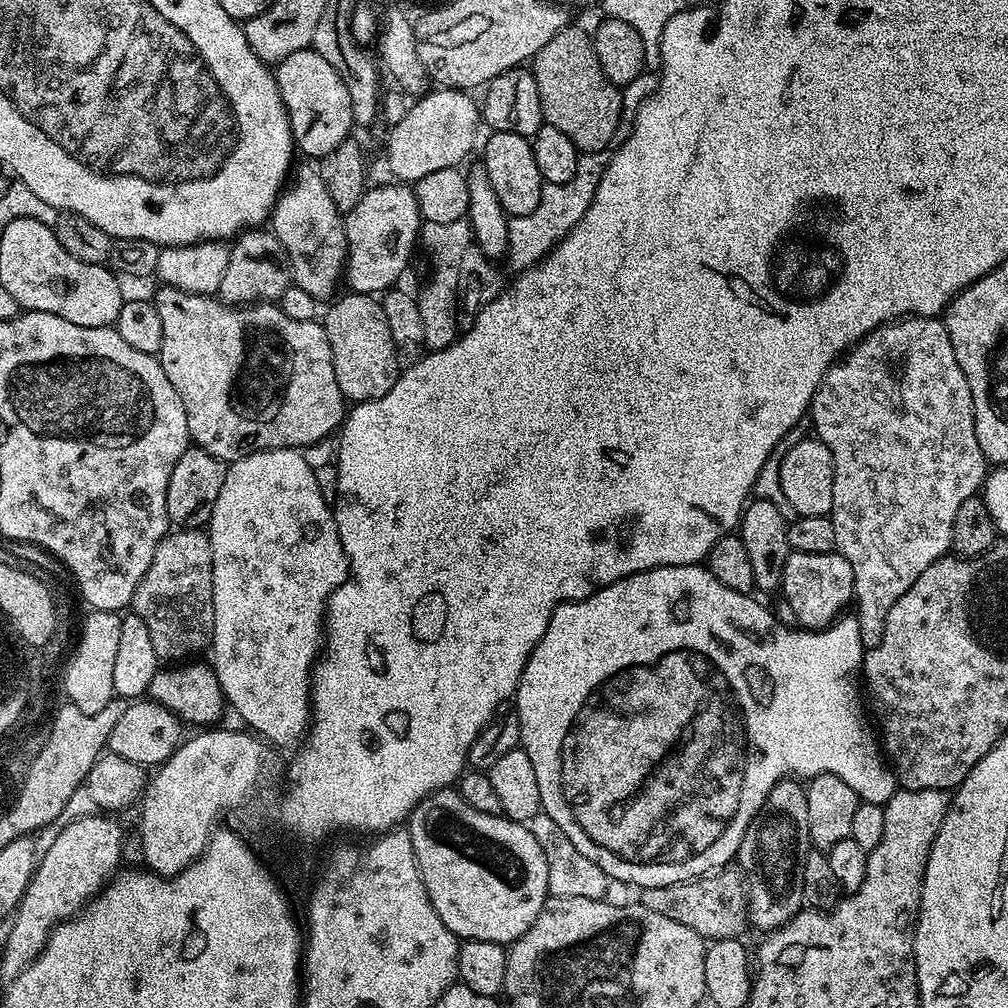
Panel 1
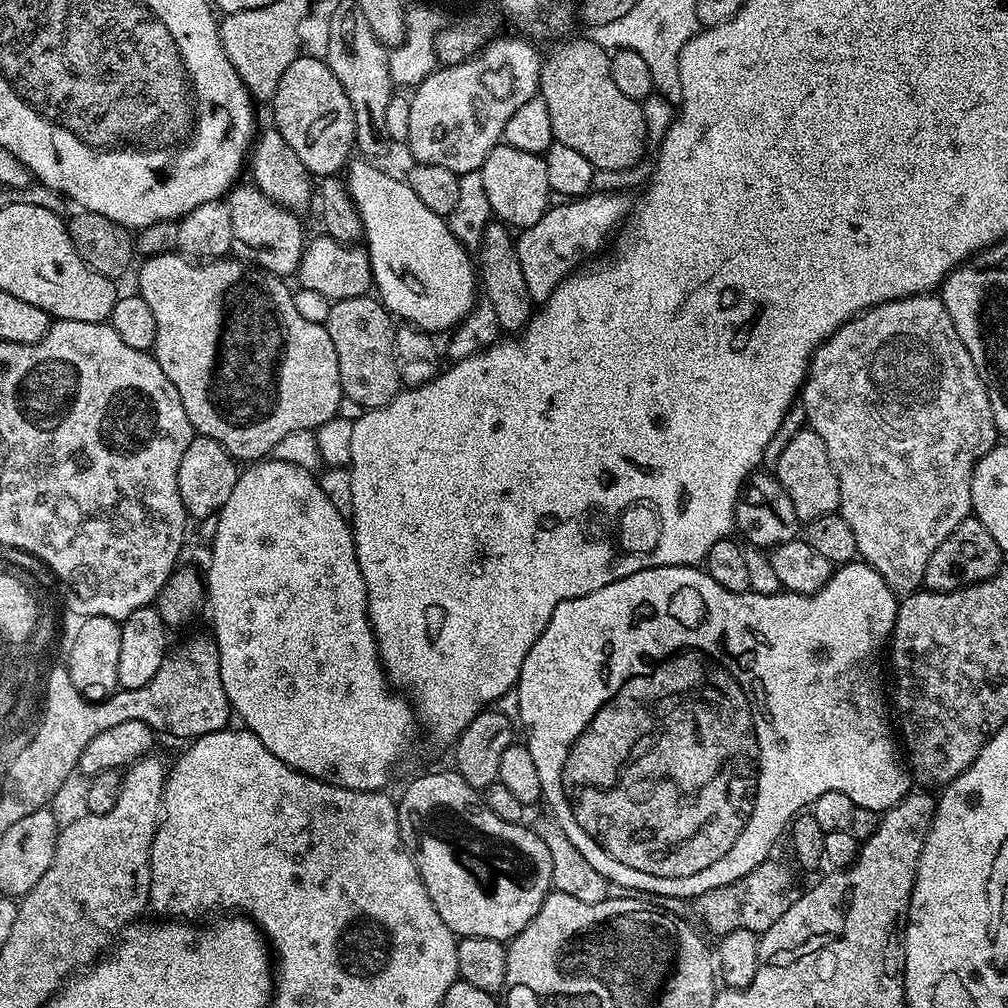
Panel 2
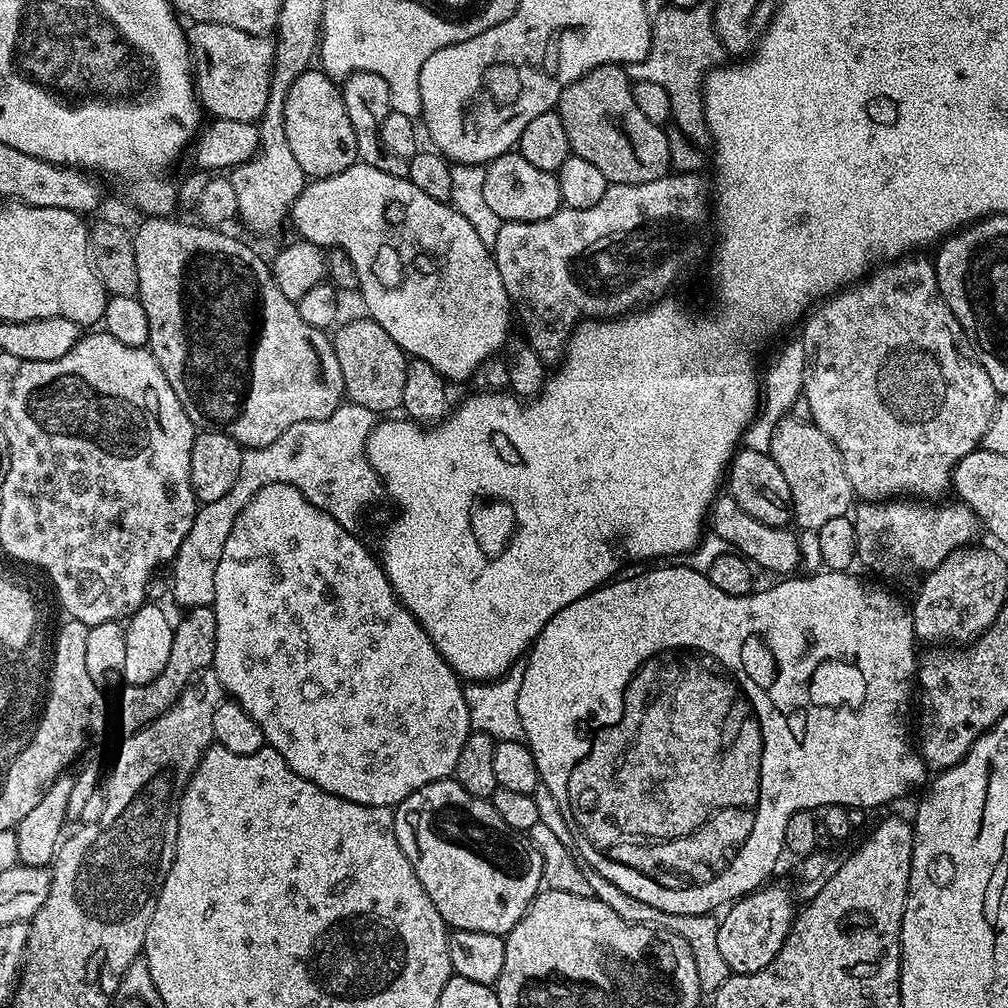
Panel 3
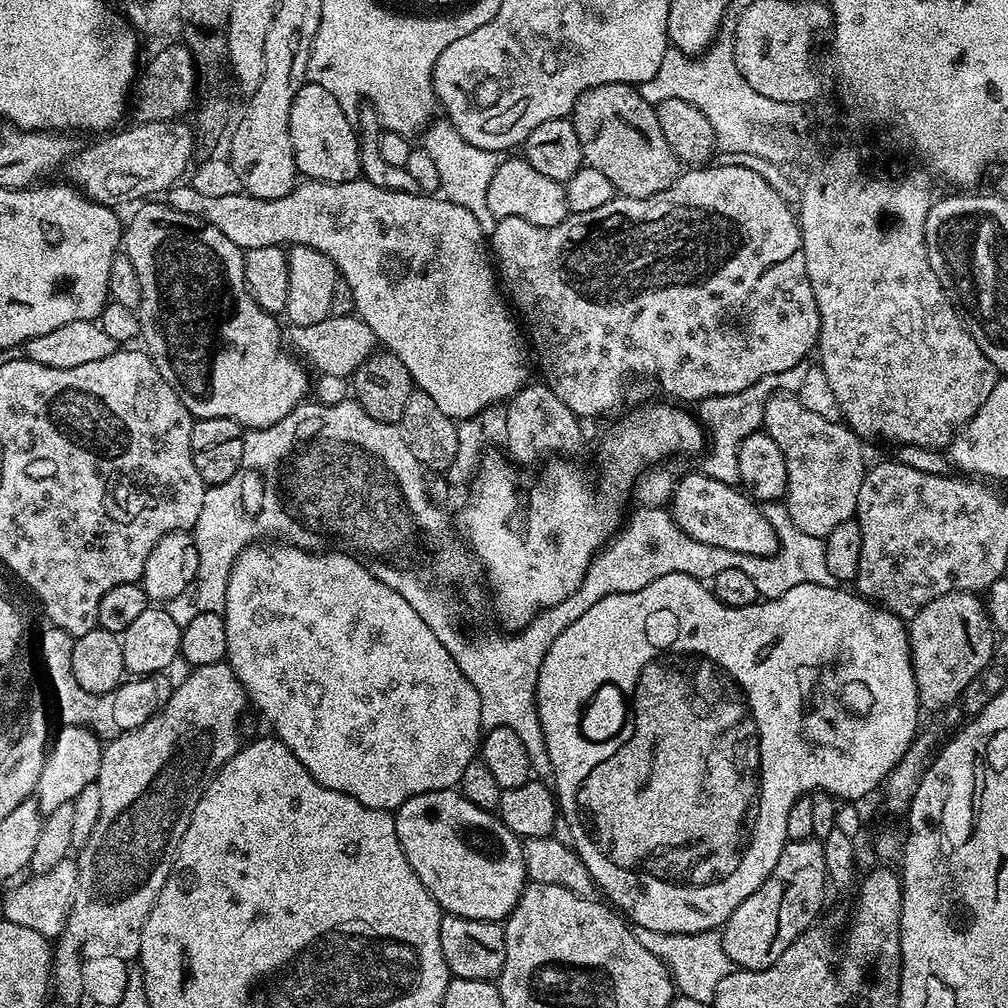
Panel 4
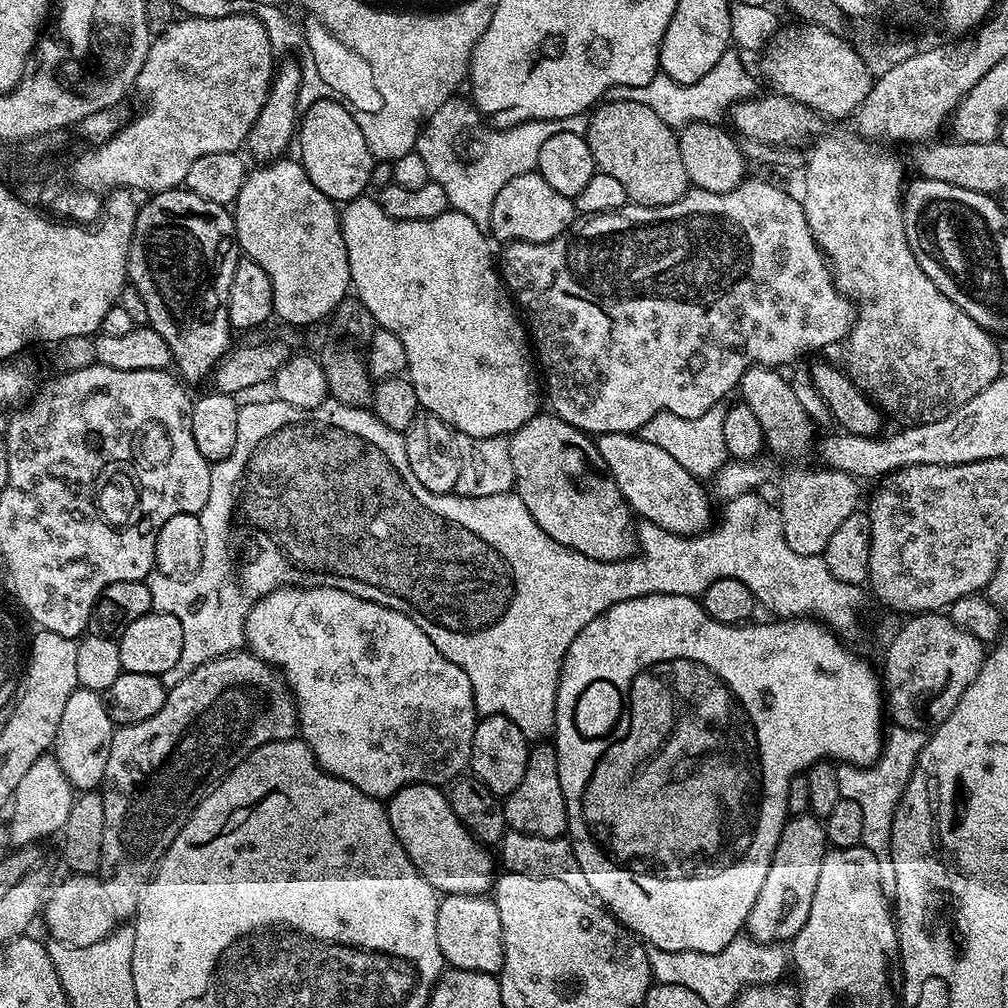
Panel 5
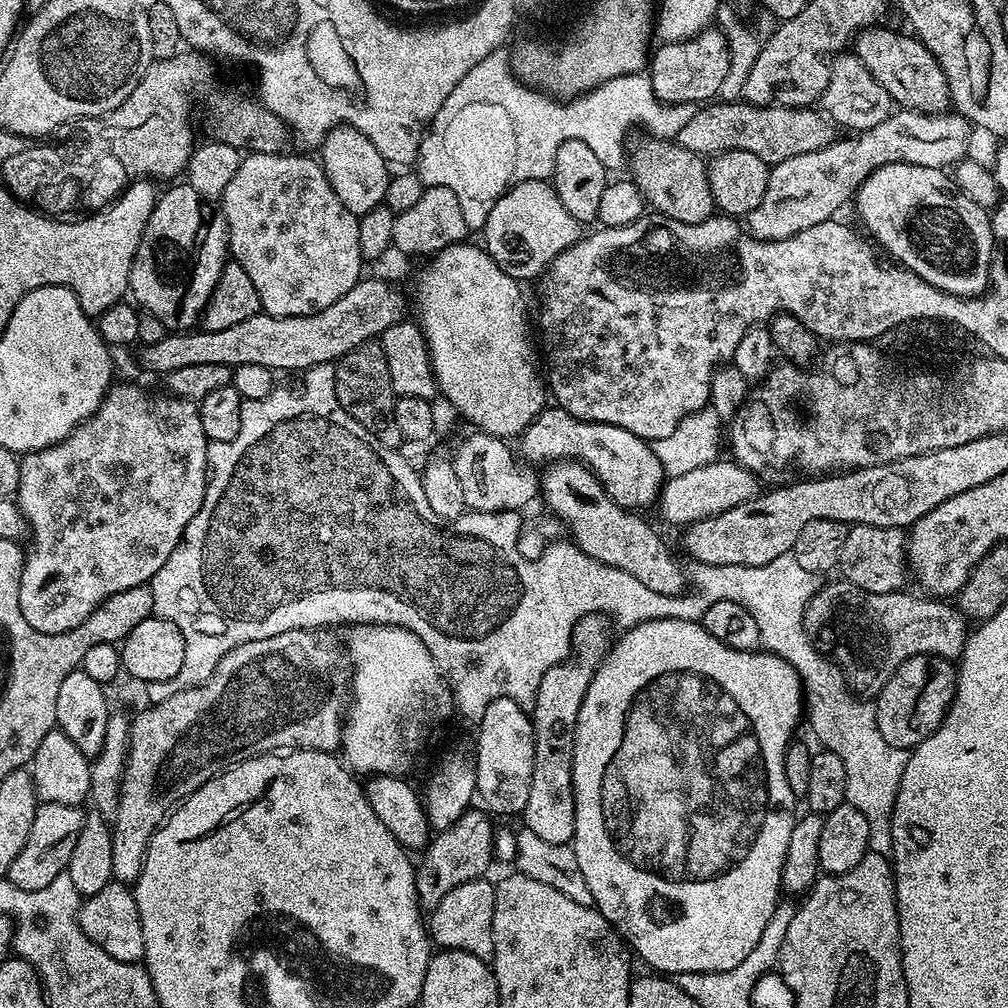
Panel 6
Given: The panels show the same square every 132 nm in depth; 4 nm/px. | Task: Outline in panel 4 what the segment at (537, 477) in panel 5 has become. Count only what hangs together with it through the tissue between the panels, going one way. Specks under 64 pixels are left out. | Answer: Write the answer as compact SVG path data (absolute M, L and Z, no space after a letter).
M529 382L507 401L502 440L508 443L507 455L517 465L532 464L539 456L572 458L584 444L580 424L581 421L570 410L570 406L566 406L566 402L562 402L562 398L558 398L558 394L554 394L547 384Z

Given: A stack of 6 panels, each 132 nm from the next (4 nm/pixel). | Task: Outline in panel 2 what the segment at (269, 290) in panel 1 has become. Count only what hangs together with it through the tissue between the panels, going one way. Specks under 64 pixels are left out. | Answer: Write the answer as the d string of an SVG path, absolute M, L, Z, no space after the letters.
M244 183L233 187L226 197L232 223L231 255L245 264L262 268L265 272L273 272L281 278L288 278L291 272L293 275L299 269L304 253L306 235L304 236L304 228L300 225L301 217L266 198L266 194L262 194L251 183Z

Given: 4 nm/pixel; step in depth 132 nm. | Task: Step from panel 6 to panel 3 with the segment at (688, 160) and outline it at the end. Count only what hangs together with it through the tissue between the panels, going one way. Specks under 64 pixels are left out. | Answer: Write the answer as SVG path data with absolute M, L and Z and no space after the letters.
M603 64L575 80L560 96L558 111L562 126L566 126L569 149L602 170L609 184L645 184L670 172L667 131L638 110L632 85L621 65Z

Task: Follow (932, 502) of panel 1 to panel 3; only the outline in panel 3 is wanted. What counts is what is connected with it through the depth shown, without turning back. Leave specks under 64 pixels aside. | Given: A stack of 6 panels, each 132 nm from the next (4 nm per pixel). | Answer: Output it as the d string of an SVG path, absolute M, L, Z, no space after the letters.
M901 258L895 262L885 263L883 266L877 267L871 274L863 277L859 282L839 291L835 296L827 297L823 302L815 305L811 309L810 315L803 321L804 336L802 335L802 343L806 350L806 374L804 375L804 394L803 399L808 400L808 408L812 411L810 415L811 423L817 424L826 434L826 438L830 438L830 442L834 442L834 446L838 446L838 450L842 454L842 462L846 466L846 478L850 478L852 483L852 491L861 501L875 502L877 500L890 500L893 498L940 498L944 491L952 488L952 471L956 469L956 464L966 458L966 454L970 454L975 448L981 447L986 430L990 426L990 422L996 413L996 405L998 403L998 393L994 382L990 382L990 374L986 374L986 370L976 359L975 355L970 351L970 345L967 336L965 336L962 326L958 322L958 318L954 318L954 314L950 310L950 306L942 298L940 293L940 285L936 283L936 270L931 259L928 260L912 260L916 258Z

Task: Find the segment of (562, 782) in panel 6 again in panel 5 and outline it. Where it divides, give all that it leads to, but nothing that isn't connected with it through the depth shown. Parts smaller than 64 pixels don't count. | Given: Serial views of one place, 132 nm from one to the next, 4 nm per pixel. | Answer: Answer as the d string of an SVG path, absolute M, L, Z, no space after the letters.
M536 742L529 747L526 758L526 774L514 790L503 801L504 819L514 832L525 832L542 838L558 838L568 831L566 802L562 794L562 782L558 778L556 745L552 742Z

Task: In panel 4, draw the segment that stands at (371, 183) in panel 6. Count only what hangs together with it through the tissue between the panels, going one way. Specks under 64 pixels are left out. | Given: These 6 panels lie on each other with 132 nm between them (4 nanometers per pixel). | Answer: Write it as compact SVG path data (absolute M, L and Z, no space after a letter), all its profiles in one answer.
M306 82L294 94L294 102L290 106L290 142L296 159L296 171L301 177L310 180L321 180L337 184L338 182L350 182L361 175L360 171L360 141L357 129L350 121L349 113L344 111L338 98L326 90L326 86Z

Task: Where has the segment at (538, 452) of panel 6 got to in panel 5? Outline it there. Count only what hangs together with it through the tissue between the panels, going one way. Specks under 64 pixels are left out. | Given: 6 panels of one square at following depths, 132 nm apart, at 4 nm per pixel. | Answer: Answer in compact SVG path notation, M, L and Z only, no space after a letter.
M605 432L595 445L622 498L641 521L657 524L679 536L698 536L709 531L712 508L700 489L701 481L678 466L662 446L626 432Z

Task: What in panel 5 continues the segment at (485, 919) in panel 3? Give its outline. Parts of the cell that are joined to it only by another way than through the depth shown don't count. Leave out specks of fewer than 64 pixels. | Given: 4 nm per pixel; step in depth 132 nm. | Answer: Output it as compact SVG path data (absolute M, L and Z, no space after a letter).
M408 784L387 797L388 821L410 862L437 893L482 896L493 887L492 856L454 814L451 799L431 784Z

